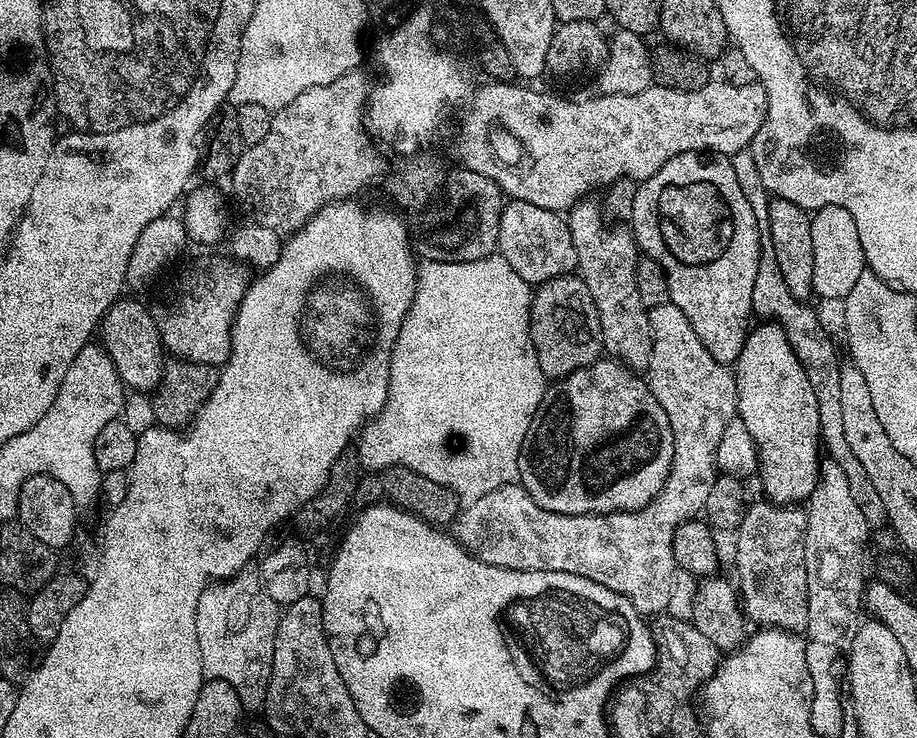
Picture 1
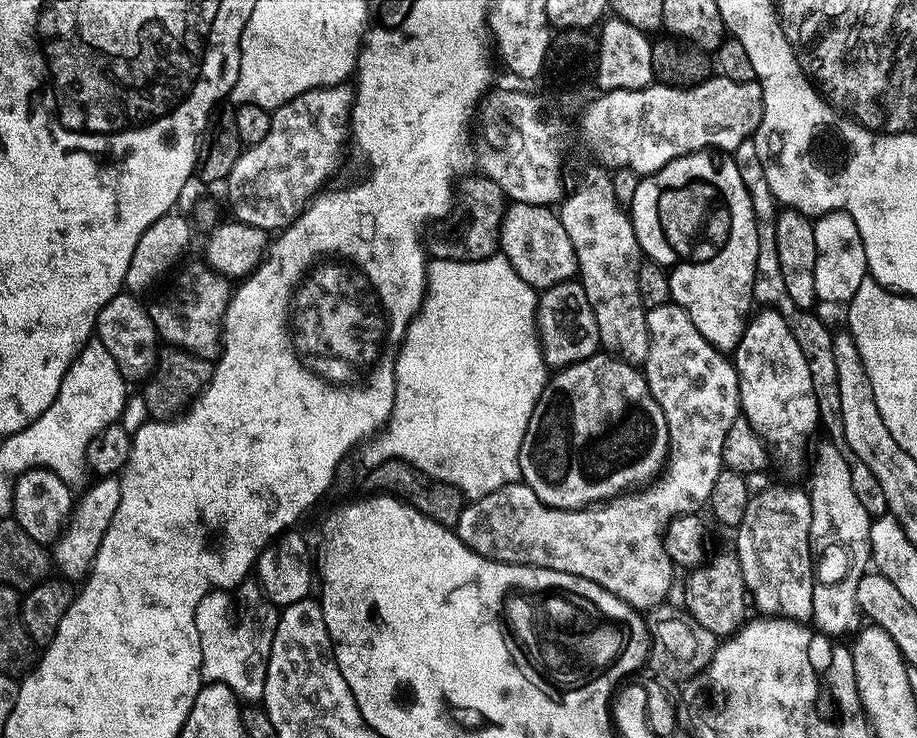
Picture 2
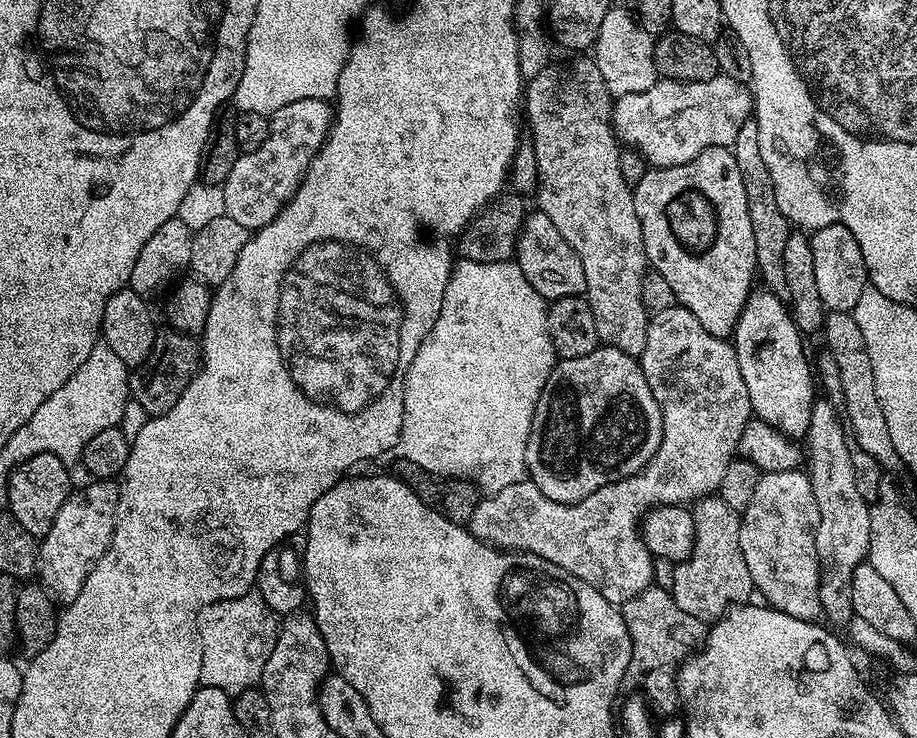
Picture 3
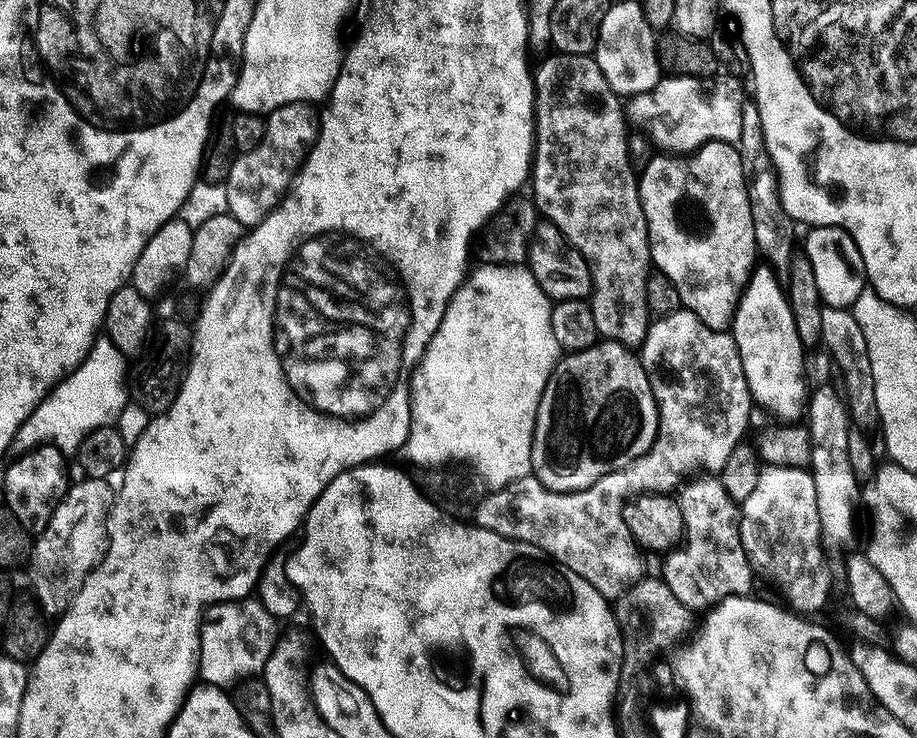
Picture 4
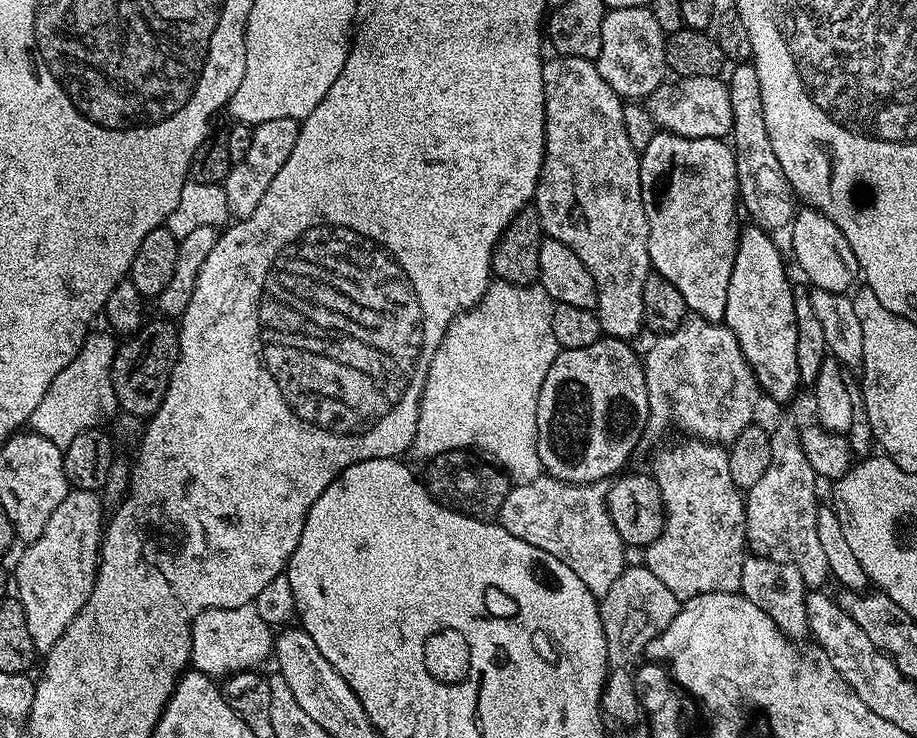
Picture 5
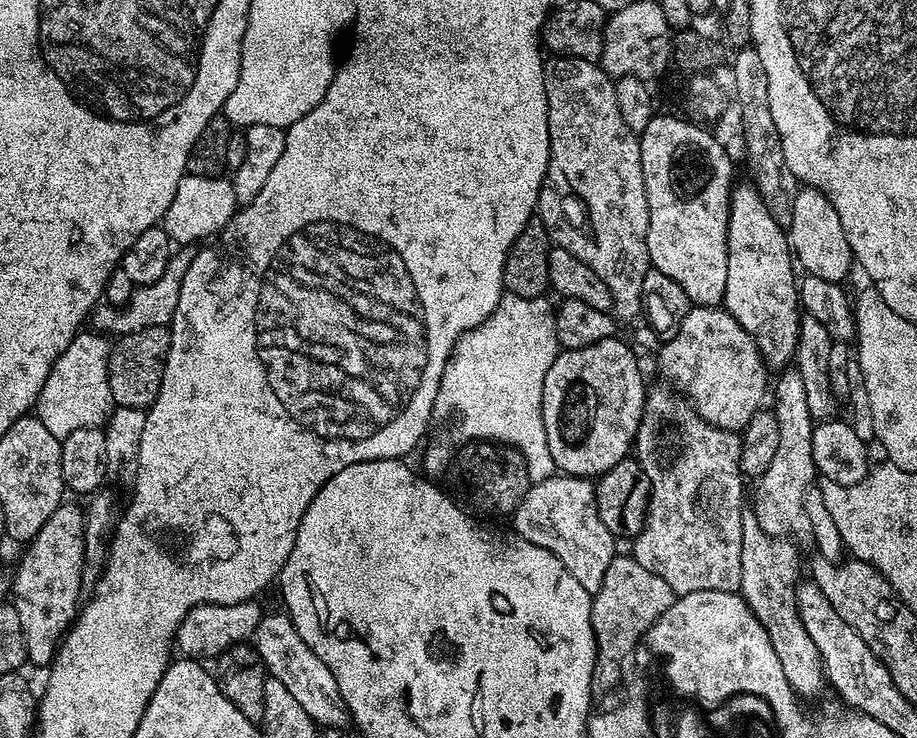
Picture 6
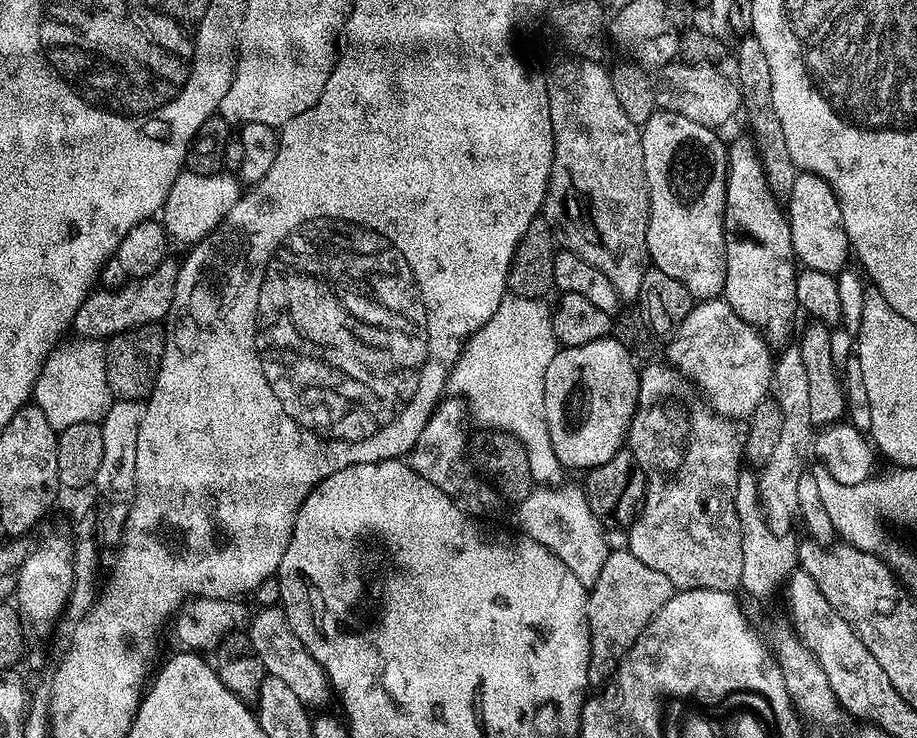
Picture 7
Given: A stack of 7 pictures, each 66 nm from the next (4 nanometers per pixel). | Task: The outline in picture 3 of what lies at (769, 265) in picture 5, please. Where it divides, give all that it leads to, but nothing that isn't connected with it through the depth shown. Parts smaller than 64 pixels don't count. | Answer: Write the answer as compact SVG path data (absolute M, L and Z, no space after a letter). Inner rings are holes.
M767 290L753 291L736 323L734 347L738 358L738 370L742 370L742 382L746 382L746 394L750 394L752 416L791 438L807 437L810 426L810 414L814 401L814 372L808 369L808 360L804 357L802 334L792 321L792 313L781 297Z

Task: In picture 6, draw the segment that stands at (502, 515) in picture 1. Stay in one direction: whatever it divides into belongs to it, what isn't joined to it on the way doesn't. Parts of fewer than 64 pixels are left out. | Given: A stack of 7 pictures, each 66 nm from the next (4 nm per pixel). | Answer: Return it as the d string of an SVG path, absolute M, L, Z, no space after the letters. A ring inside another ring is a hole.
M693 306L692 309L686 314L685 320L682 321L682 326L678 330L678 334L674 334L669 340L663 341L659 345L660 348L660 372L665 376L667 383L671 385L675 391L692 403L693 408L696 409L698 415L701 416L706 422L710 422L714 426L724 428L728 432L739 433L750 422L750 418L754 418L756 412L761 411L762 405L760 404L764 400L764 395L769 395L770 392L770 375L769 369L766 367L764 360L760 356L760 351L756 343L750 338L750 334L746 334L746 330L742 330L742 326L738 326L738 322L727 312L723 307L717 306L714 308L701 308L699 306ZM557 474L532 484L510 520L516 527L515 535L534 542L534 546L542 546L542 550L550 550L589 594L595 594L598 586L602 586L602 578L606 578L606 570L618 554L618 540L598 518L596 489L591 479Z

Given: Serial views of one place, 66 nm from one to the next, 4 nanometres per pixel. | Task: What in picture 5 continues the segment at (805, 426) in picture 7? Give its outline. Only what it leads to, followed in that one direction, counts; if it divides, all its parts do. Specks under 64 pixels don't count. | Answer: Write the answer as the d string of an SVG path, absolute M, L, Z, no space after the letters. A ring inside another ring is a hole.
M784 420L775 429L771 429L772 437L772 461L770 470L754 482L754 486L747 489L746 503L744 505L744 534L746 544L753 553L761 556L770 556L773 558L787 558L791 563L796 564L802 576L802 582L805 589L820 590L825 587L824 583L829 583L830 573L828 563L826 562L826 550L818 539L818 518L816 510L818 501L816 501L816 474L818 478L818 468L800 442L801 429L792 425L790 421Z

